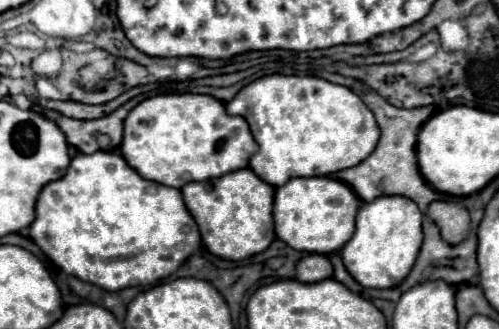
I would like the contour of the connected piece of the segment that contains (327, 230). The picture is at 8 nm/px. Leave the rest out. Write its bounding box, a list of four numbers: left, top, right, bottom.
[275,177,359,255]

